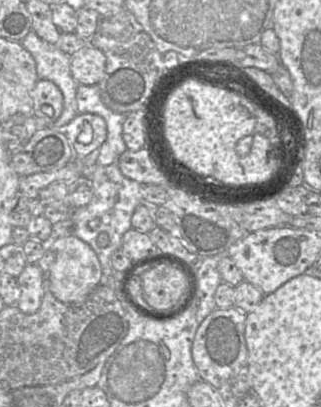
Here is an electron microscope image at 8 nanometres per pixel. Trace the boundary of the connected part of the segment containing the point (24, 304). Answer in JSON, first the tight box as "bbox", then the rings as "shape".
{"bbox":[17,263,46,314],"shape":[[[28,263],[17,277],[21,296],[17,307],[26,314],[38,311],[44,296],[46,274],[36,263]]]}

